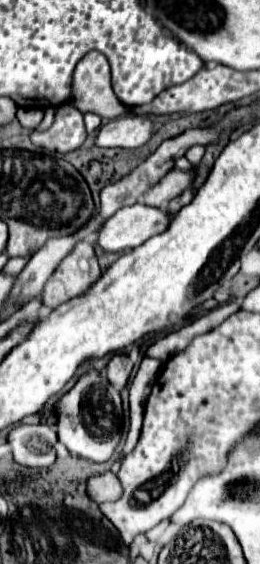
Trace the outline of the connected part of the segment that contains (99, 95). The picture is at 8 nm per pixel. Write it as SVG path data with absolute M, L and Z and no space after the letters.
M89 52L77 64L71 104L81 104L81 112L99 114L105 120L129 114L129 108L119 102L111 88L109 62L101 52Z

